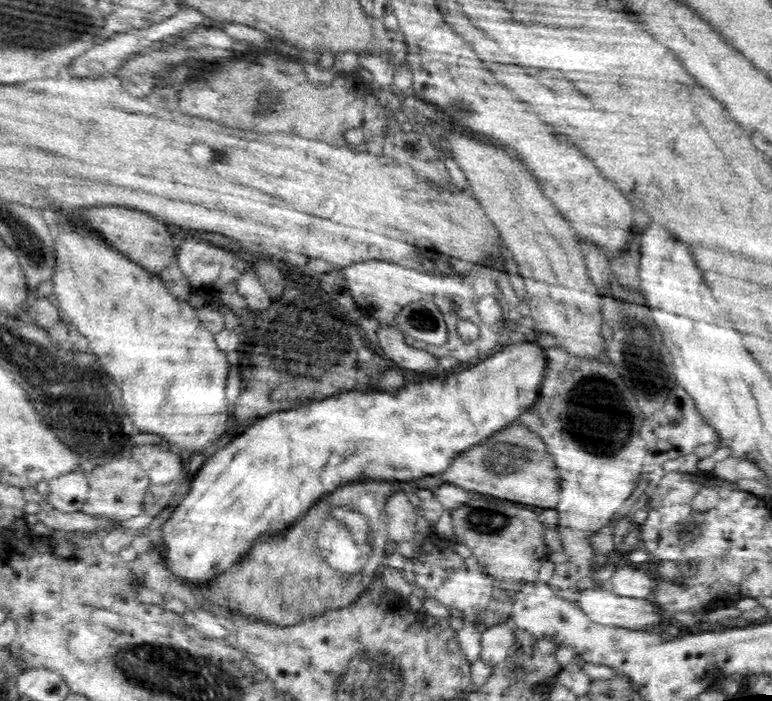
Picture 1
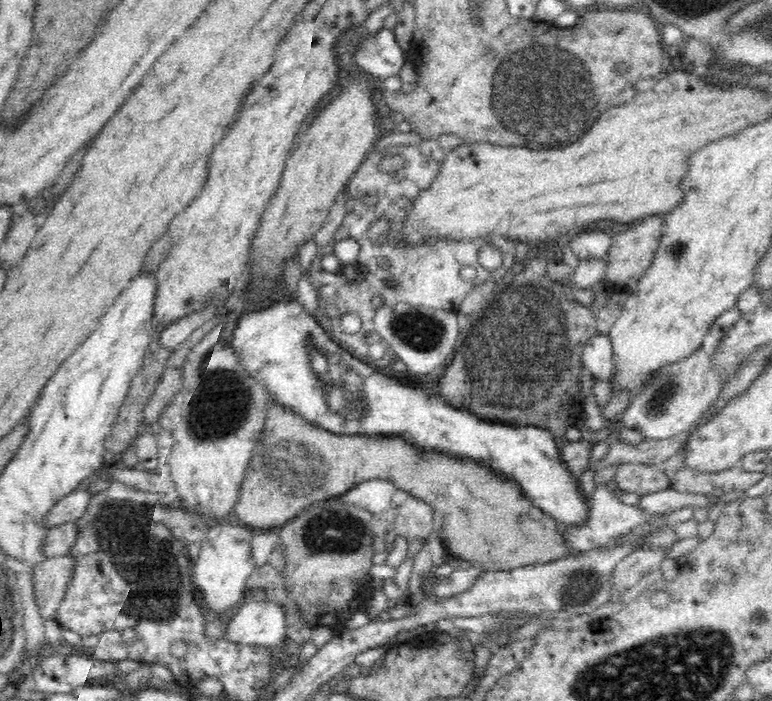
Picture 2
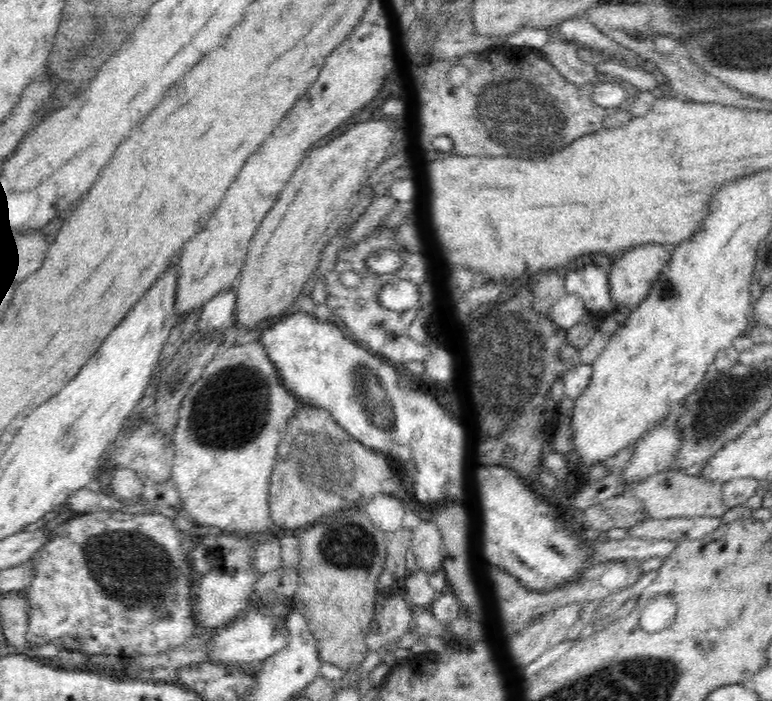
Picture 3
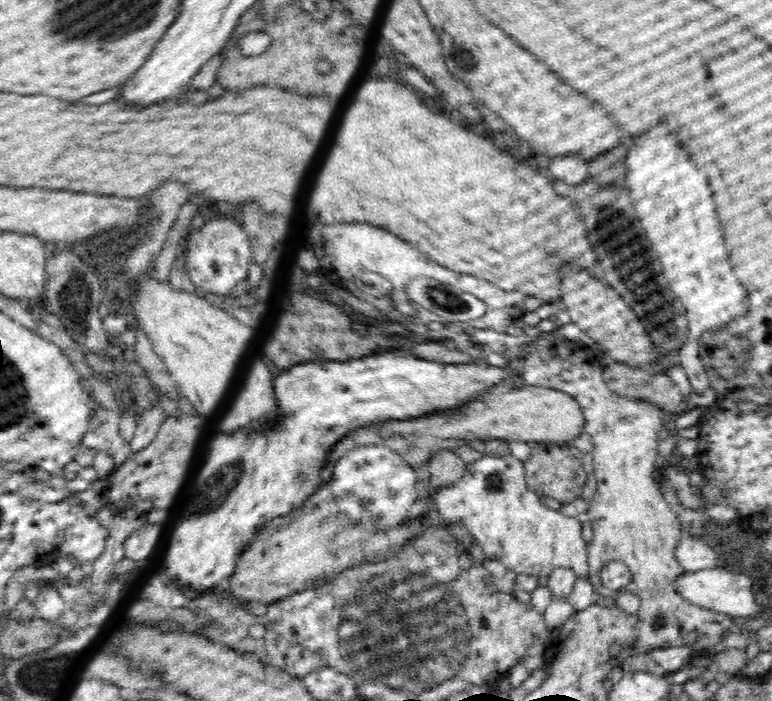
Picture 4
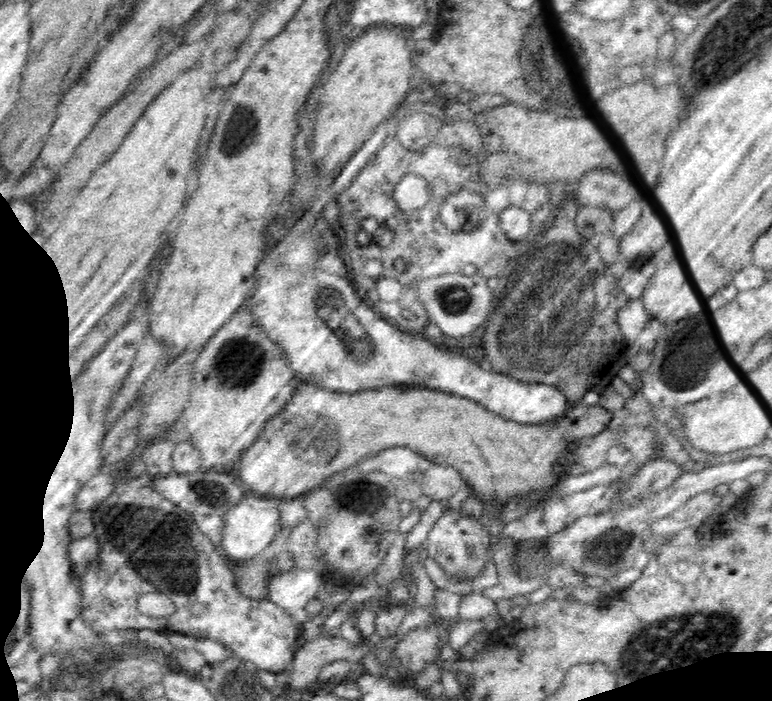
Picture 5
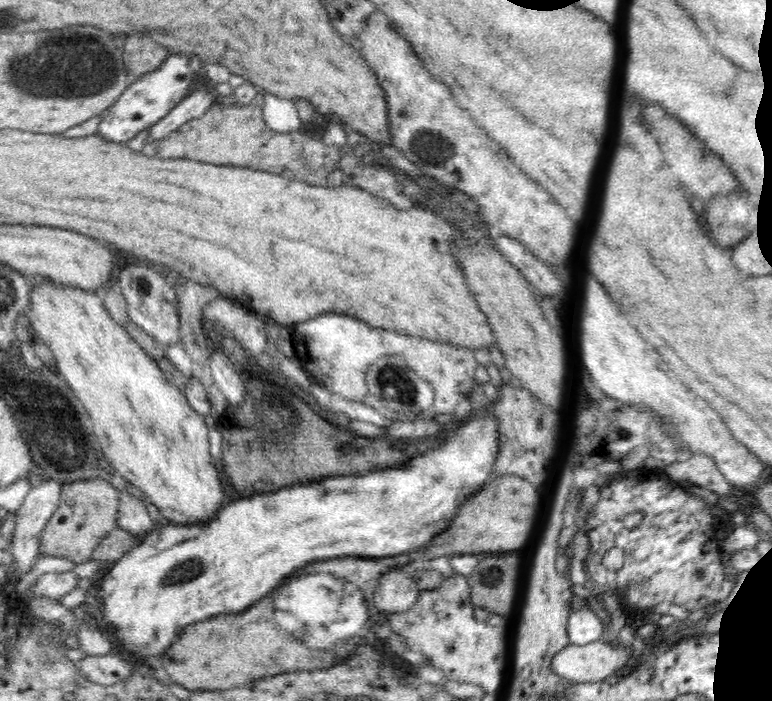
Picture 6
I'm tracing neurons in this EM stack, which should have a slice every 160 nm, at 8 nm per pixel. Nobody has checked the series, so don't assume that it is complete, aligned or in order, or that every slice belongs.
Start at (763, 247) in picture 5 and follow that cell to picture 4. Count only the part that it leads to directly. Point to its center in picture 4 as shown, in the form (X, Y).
(13, 262)

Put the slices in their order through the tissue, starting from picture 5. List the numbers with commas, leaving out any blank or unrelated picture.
5, 2, 3, 1, 6, 4

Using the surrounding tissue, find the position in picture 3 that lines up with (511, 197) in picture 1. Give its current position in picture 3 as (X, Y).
(307, 203)

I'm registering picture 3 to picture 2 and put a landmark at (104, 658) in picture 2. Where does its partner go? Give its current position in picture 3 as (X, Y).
(92, 652)

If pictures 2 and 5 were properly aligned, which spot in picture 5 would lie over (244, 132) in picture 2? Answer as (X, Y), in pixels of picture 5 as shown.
(252, 128)

